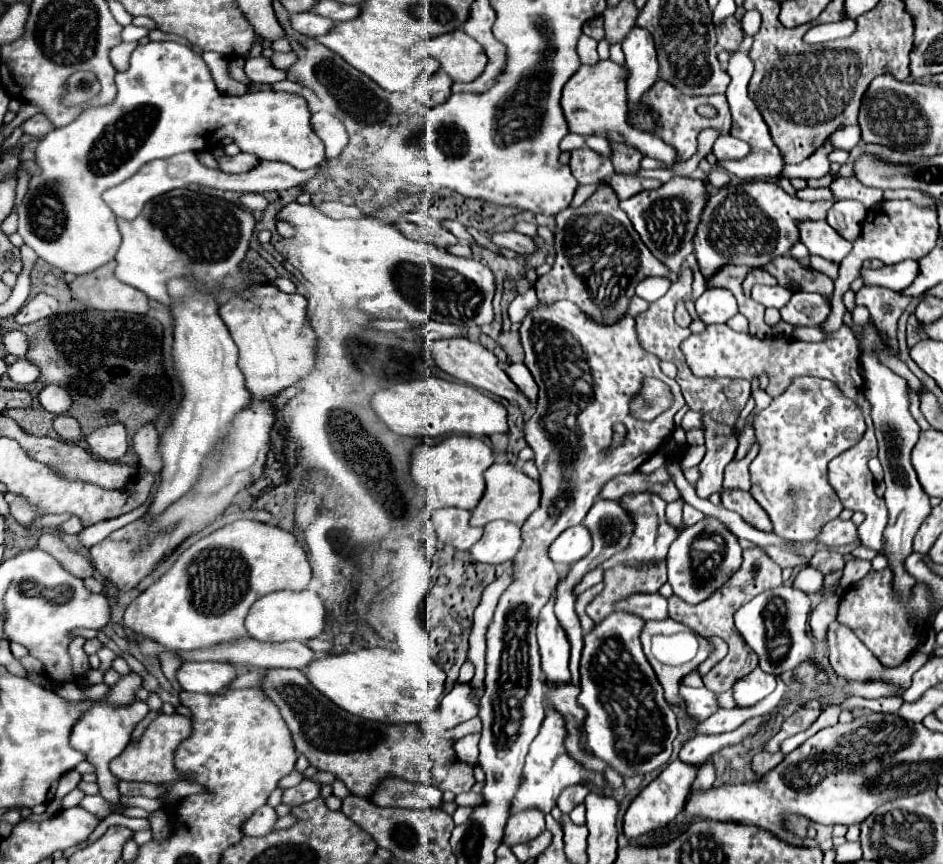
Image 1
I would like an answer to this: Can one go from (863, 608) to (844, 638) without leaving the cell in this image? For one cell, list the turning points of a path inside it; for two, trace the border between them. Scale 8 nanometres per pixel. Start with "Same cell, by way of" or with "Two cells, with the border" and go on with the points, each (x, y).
Two cells, with the border (836, 621), (850, 628), (855, 633), (855, 636), (879, 659), (883, 666), (900, 666), (916, 651)

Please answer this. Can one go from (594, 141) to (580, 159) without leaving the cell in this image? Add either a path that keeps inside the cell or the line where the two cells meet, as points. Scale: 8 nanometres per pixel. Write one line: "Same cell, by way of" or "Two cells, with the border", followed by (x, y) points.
Two cells, with the border (586, 145), (589, 148), (591, 148), (591, 150), (594, 151)

